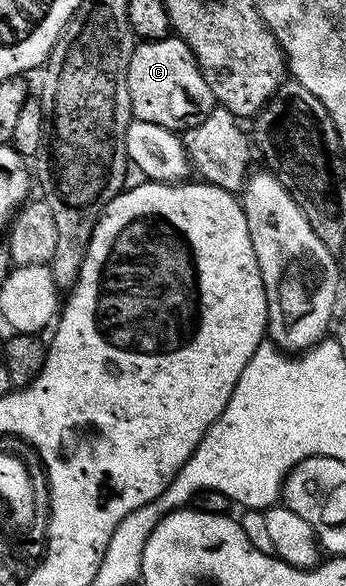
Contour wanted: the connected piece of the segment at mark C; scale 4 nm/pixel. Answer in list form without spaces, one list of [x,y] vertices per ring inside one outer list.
[[[178,37],[136,42],[127,70],[127,84],[132,116],[141,121],[163,126],[171,132],[182,133],[190,127],[201,125],[201,121],[205,121],[205,117],[209,117],[209,113],[217,105],[189,45],[185,45],[185,41]]]

